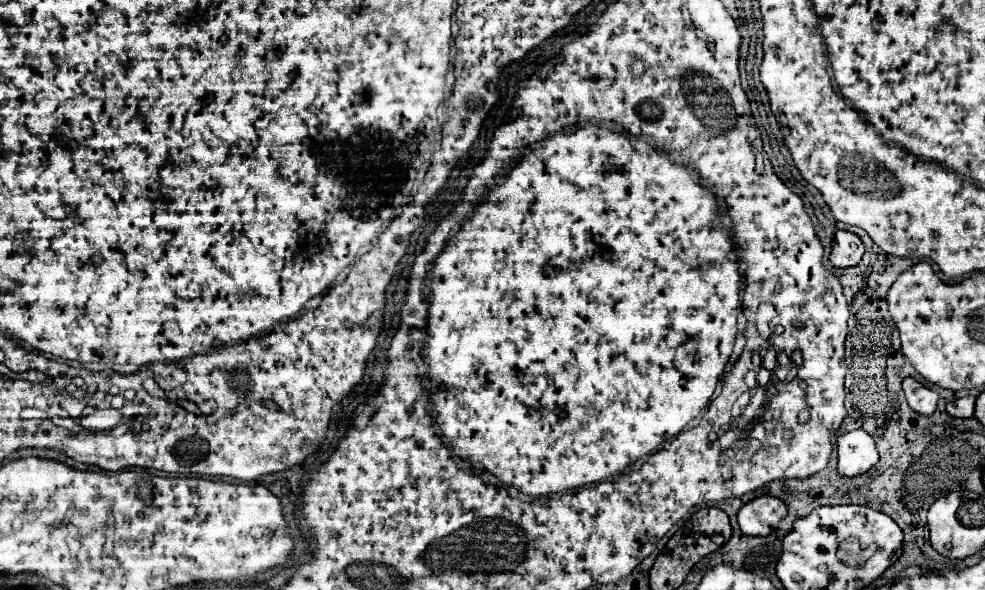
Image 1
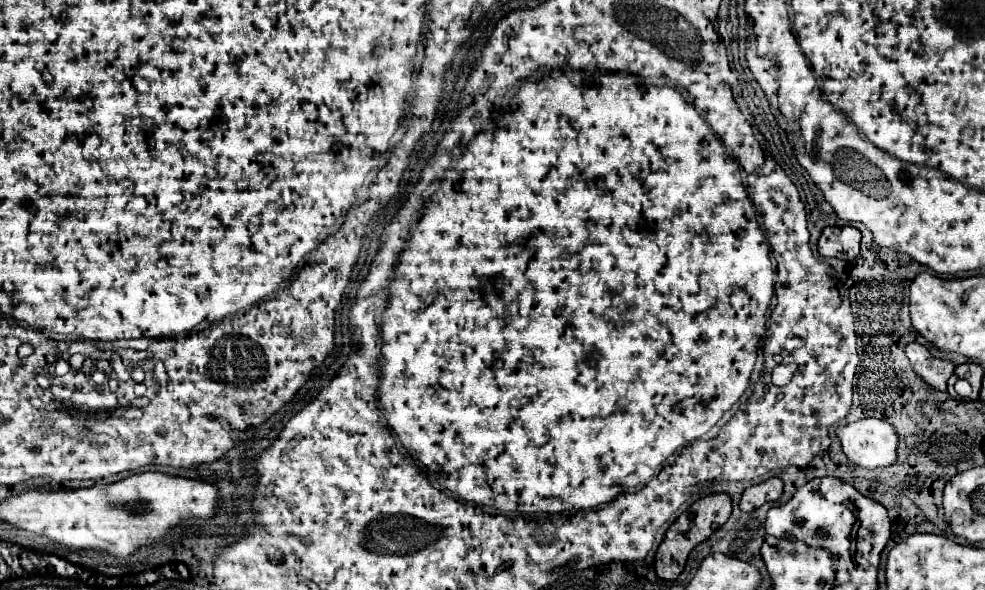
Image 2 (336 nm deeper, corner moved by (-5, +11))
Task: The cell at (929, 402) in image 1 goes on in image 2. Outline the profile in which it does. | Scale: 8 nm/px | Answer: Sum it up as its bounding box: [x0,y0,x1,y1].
[906,342,954,392]

